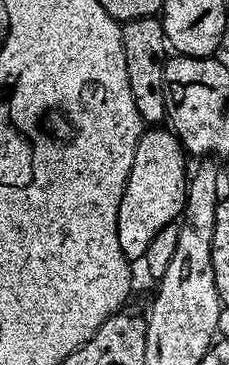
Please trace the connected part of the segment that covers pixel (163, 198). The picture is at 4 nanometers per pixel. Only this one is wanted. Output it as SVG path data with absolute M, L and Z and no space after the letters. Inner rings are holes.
M148 129L143 132L134 149L134 165L130 165L130 177L126 177L126 189L122 193L122 201L118 205L118 245L122 245L122 253L129 261L143 260L146 248L158 229L177 222L184 214L186 189L190 178L190 163L186 158L184 146L180 138L168 129Z

